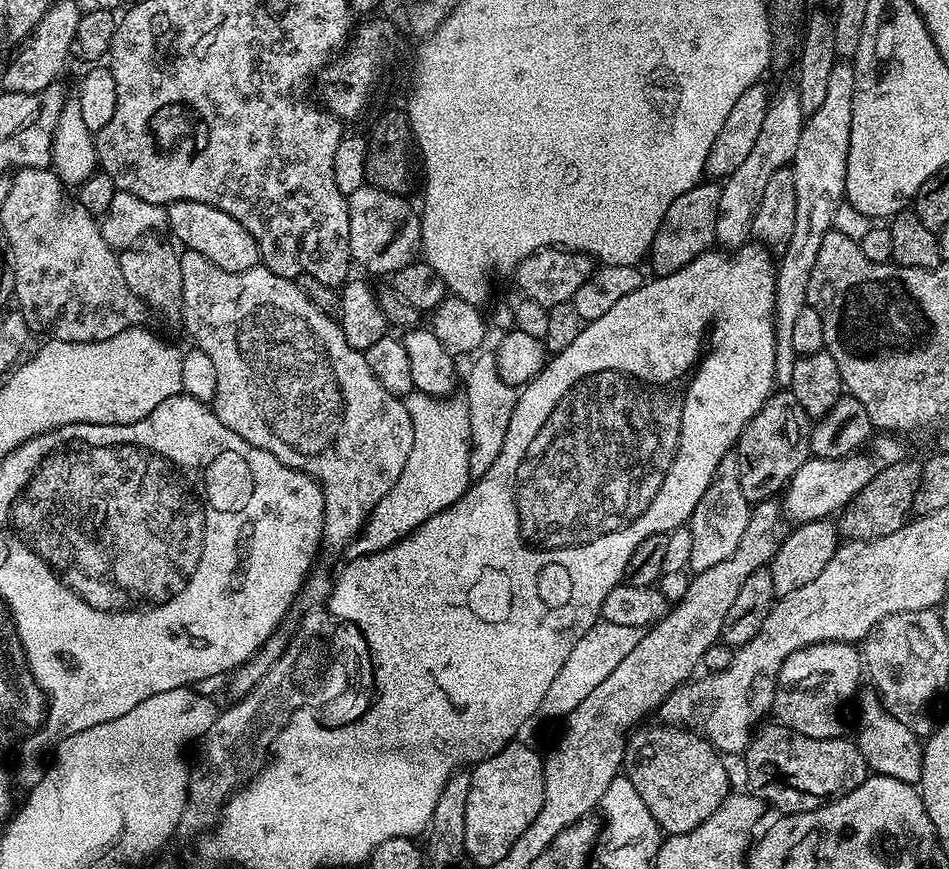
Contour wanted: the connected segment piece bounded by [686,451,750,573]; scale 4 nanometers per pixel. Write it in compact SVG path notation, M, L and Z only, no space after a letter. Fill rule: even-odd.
M735 451L725 452L722 462L716 467L712 484L702 494L698 506L694 506L692 518L686 527L692 536L692 549L688 559L688 568L693 573L710 570L710 566L718 566L734 554L738 542L742 542L742 534L746 534L746 522L750 511L750 502L746 494L742 494L742 486L738 482L738 462Z

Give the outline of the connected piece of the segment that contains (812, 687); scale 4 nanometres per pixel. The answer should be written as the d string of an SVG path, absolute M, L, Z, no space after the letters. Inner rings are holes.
M831 640L811 644L790 654L776 677L776 693L772 699L771 715L779 723L810 738L843 737L844 720L840 711L848 699L857 695L862 676L862 652L855 643Z

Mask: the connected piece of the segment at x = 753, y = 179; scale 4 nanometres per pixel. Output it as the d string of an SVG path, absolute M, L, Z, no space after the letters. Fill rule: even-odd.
M795 83L784 84L771 95L766 118L762 118L762 130L758 130L758 142L754 142L754 150L750 150L742 166L738 166L738 170L734 170L723 181L718 203L715 238L717 245L728 250L735 250L749 243L755 212L762 200L762 194L765 193L766 182L775 171L785 167L791 161L805 121L806 117L802 110L802 102L798 102L798 90Z

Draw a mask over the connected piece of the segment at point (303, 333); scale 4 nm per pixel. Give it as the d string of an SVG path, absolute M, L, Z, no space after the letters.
M187 250L179 253L180 265L182 266L182 302L184 303L182 309L182 325L193 336L195 347L203 350L206 354L210 354L210 362L214 362L214 370L218 374L218 386L216 387L216 398L214 401L214 411L216 417L222 422L222 426L226 426L230 430L234 430L234 434L238 434L238 438L246 438L246 442L250 442L254 446L258 446L262 450L266 450L270 454L274 454L274 458L278 458L278 462L282 462L286 466L290 466L294 470L306 473L307 476L312 476L320 484L320 489L324 492L324 540L332 548L340 548L340 550L347 549L348 545L359 536L360 531L368 522L368 516L380 502L382 498L386 498L388 491L394 486L394 482L398 482L398 477L402 475L402 470L406 470L406 458L410 458L410 446L414 446L414 426L410 422L410 414L408 413L408 405L399 396L391 396L382 386L382 382L378 382L378 378L370 370L370 366L366 362L363 352L354 350L346 342L346 338L342 334L339 323L333 317L322 314L322 310L318 310L310 302L307 294L301 290L299 283L293 282L287 276L279 276L274 274L269 268L257 266L246 270L245 272L227 272L218 266L214 266L214 262L210 262L210 258L206 258L197 252L189 252Z

